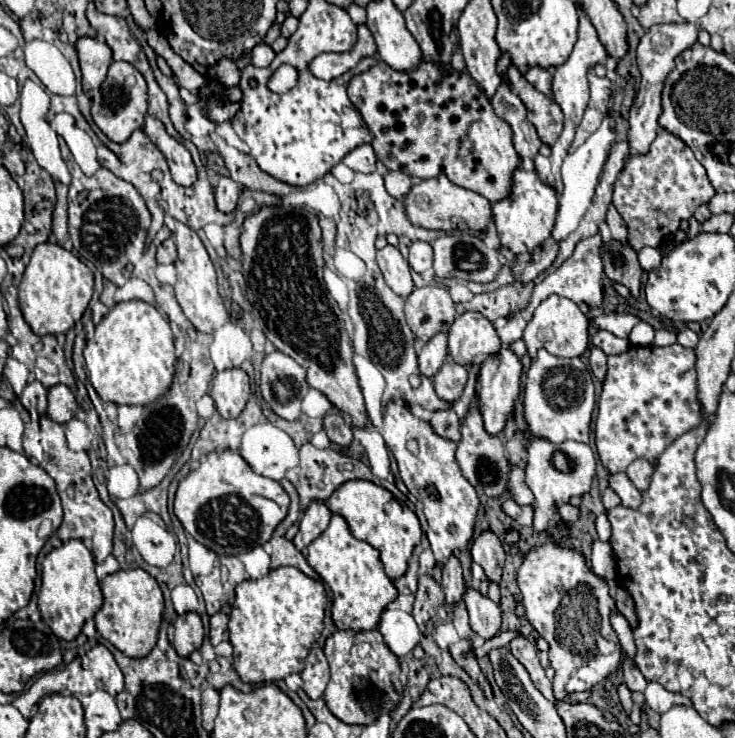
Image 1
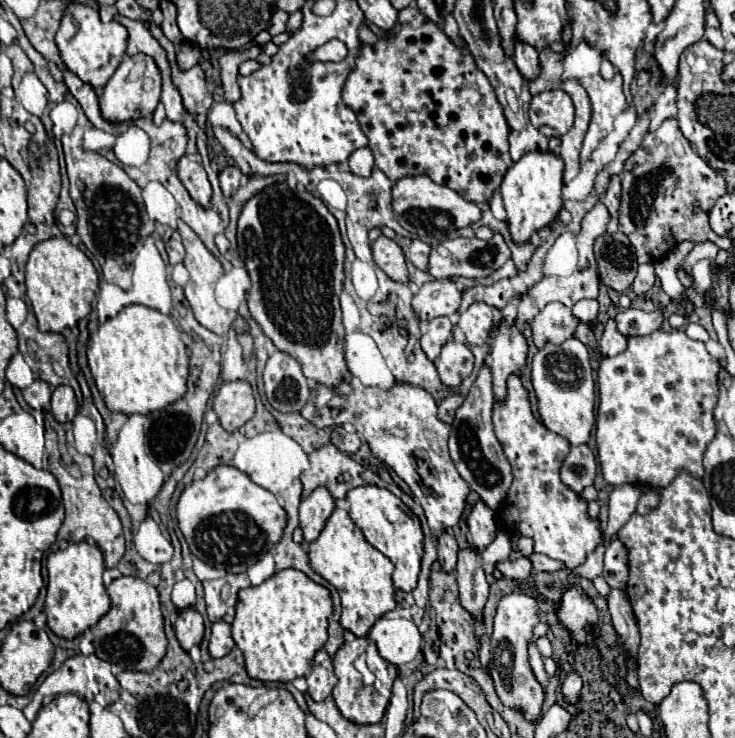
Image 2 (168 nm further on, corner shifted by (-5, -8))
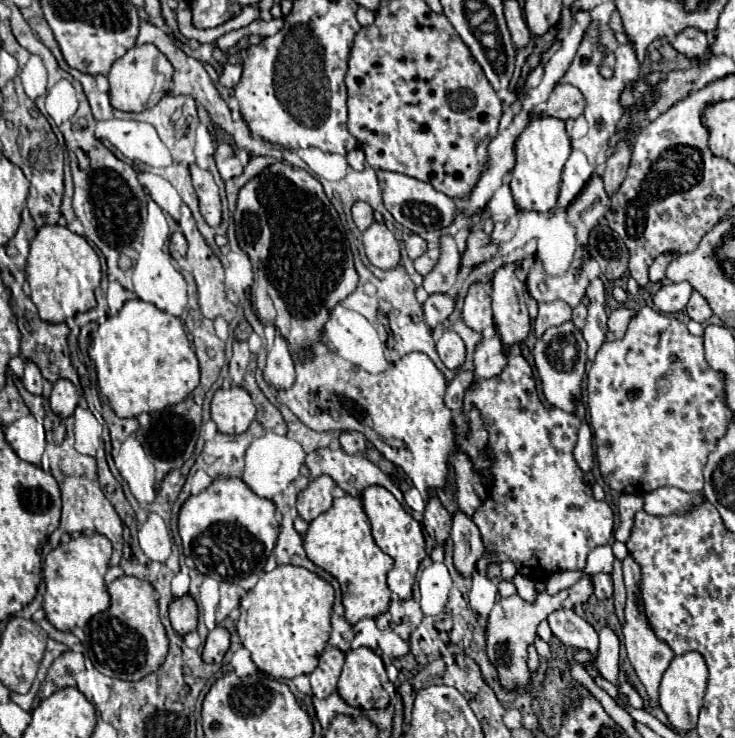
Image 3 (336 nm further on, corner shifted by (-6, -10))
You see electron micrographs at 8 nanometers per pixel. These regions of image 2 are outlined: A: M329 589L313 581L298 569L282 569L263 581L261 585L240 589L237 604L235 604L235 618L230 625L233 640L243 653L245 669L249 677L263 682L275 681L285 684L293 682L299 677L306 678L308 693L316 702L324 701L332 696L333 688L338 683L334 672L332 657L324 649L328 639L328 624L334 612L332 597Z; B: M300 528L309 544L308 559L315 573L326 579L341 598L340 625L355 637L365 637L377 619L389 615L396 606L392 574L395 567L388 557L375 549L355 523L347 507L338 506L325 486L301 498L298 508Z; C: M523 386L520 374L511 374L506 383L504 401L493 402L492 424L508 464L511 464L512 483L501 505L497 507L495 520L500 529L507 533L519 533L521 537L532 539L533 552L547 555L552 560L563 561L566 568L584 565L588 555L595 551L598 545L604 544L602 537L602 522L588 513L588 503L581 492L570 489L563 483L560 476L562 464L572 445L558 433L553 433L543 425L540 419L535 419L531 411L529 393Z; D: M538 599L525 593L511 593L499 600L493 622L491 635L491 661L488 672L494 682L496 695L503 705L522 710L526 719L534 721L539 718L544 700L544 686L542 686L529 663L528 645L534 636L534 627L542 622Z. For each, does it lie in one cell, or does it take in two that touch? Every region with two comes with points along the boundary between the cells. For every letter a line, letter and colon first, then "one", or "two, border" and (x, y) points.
A: two, border (323, 648), (314, 655), (311, 671), (306, 678)
B: two, border (338, 506), (326, 518), (322, 529), (310, 542)
C: one
D: one

